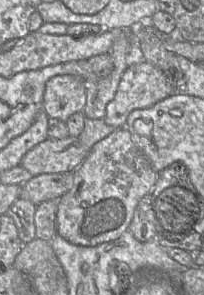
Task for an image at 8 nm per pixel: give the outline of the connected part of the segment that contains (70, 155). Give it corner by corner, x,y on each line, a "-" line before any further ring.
48,137
30,149
21,159
20,166
33,176
49,173
74,172
89,154
78,137
64,139

